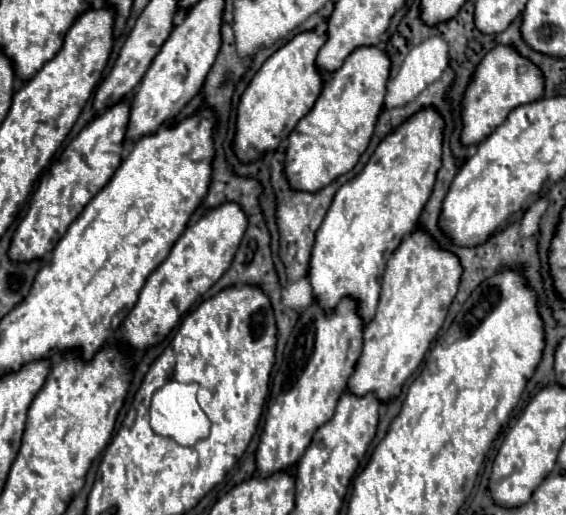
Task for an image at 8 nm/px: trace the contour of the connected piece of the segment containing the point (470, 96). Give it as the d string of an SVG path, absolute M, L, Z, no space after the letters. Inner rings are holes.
M504 44L494 46L478 64L474 80L466 90L462 106L462 120L464 120L462 142L464 144L482 142L506 120L506 114L510 114L512 108L526 102L534 102L540 96L542 96L542 74L538 74L538 66L534 66L534 62L530 62L528 58L520 56L514 46Z

